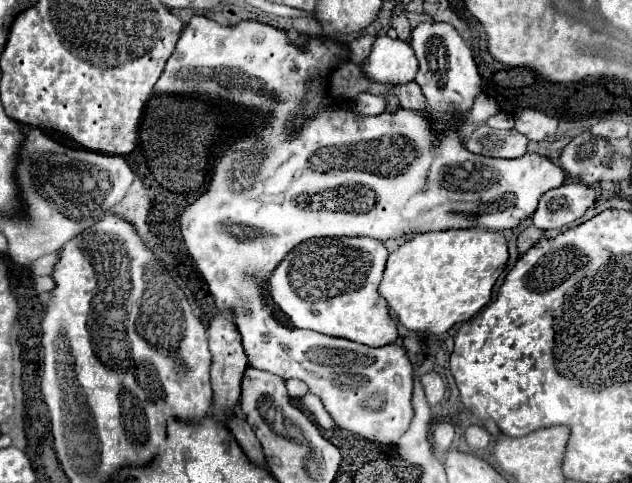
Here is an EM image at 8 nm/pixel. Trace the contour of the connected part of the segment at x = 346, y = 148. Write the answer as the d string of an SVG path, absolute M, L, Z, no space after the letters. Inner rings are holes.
M193 16L191 22L183 28L181 38L177 42L177 48L173 52L173 56L167 60L167 66L159 78L159 82L155 84L157 92L171 92L171 94L181 94L181 92L201 92L201 94L211 94L211 96L221 96L225 100L231 100L239 110L247 112L247 116L243 118L245 126L249 128L249 132L241 134L237 140L233 140L231 146L227 146L217 164L215 164L215 172L209 184L209 190L197 198L181 216L181 234L185 240L185 248L189 250L189 254L193 256L193 260L197 262L199 272L203 274L211 294L215 296L215 304L219 310L231 308L231 312L235 314L235 324L243 336L243 348L247 352L249 364L253 368L259 370L267 370L271 374L281 376L283 380L289 378L299 378L309 386L309 392L317 394L323 400L323 406L327 408L327 412L331 414L331 418L343 428L349 430L365 440L371 442L379 442L379 444L397 444L397 440L409 430L409 424L413 420L413 406L411 406L411 392L413 392L413 372L411 372L411 362L405 354L405 350L399 344L389 344L383 348L371 348L371 346L363 346L351 340L343 340L343 338L331 338L331 336L323 336L319 332L311 332L311 330L299 330L299 328L287 328L285 324L281 324L279 320L275 320L265 308L263 308L263 286L267 276L271 276L271 270L275 270L275 264L281 262L287 252L291 248L295 248L297 244L301 244L307 238L319 238L319 236L371 236L375 240L389 240L389 238L399 238L405 234L419 234L419 232L431 232L431 230L449 230L449 228L487 228L487 230L507 230L507 228L515 228L519 226L521 220L527 220L535 208L539 198L551 190L557 188L565 182L565 172L563 168L559 168L555 162L551 162L549 158L541 156L541 154L525 154L521 158L513 158L513 160L501 160L501 158L485 158L479 154L471 154L459 140L459 130L453 128L445 134L445 138L437 144L435 142L435 134L429 130L429 120L425 120L425 116L421 114L421 110L411 112L411 110L397 110L395 114L377 114L377 116L361 116L361 114L353 114L343 106L331 106L325 108L323 112L319 112L315 118L303 122L303 128L299 132L287 132L285 130L285 120L289 118L289 114L293 110L297 110L305 98L305 92L309 88L311 80L319 80L319 76L323 78L329 72L329 66L333 66L337 62L337 54L341 54L343 48L337 40L325 40L325 38L311 38L305 50L295 48L287 34L271 28L267 24L261 22L241 22L237 26L221 26L215 20L207 18L207 16ZM327 206L351 206L351 212L345 210L329 210Z

